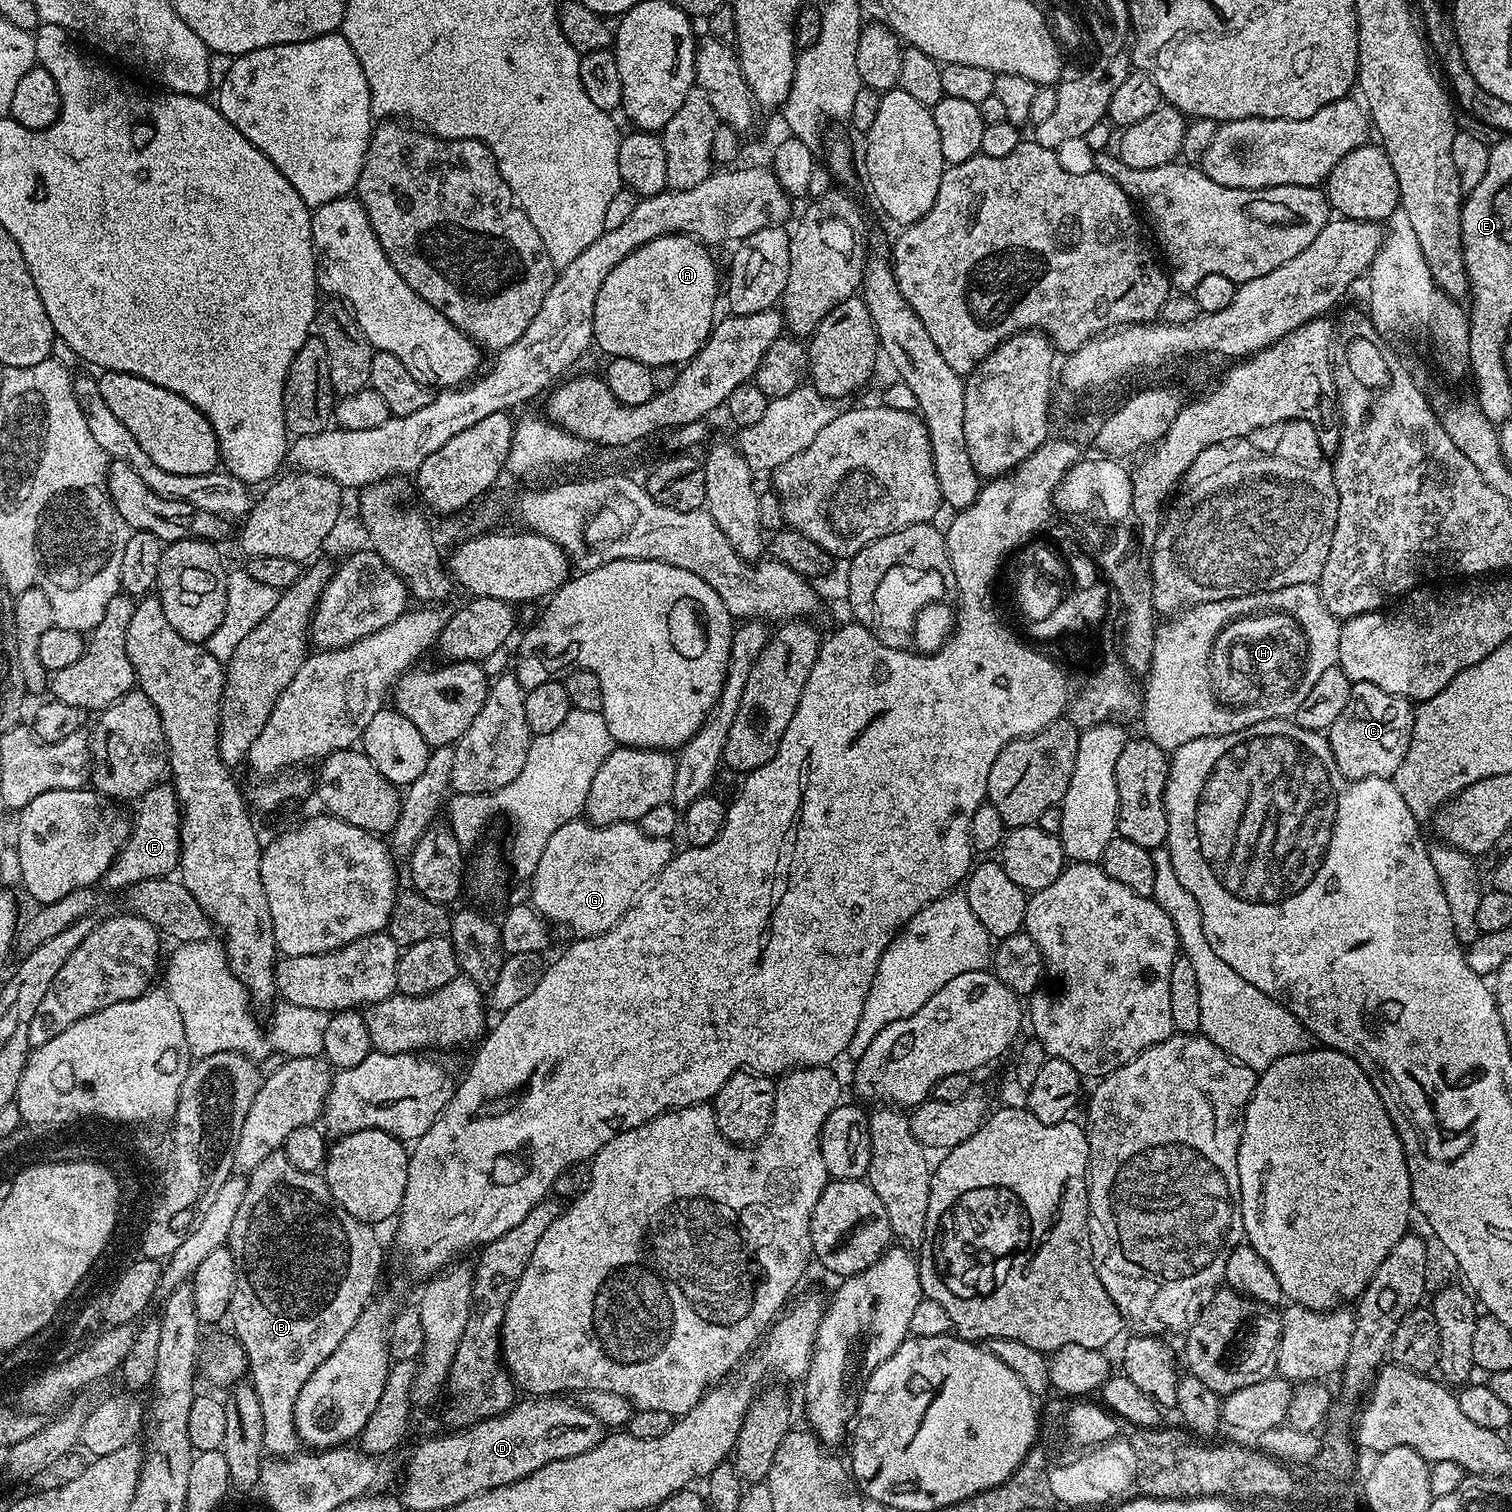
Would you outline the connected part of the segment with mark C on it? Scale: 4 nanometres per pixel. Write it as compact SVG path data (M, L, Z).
M1374 682L1353 683L1346 710L1342 710L1342 714L1338 714L1326 729L1328 745L1338 762L1338 770L1342 770L1348 780L1395 777L1398 766L1402 766L1402 758L1406 758L1415 717L1413 701L1406 697L1390 694L1382 690L1382 686L1374 686Z

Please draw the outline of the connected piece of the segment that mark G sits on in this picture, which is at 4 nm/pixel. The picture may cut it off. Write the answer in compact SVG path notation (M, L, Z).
M584 818L566 822L550 836L550 842L538 858L538 870L534 870L530 887L530 904L545 921L554 920L570 928L580 928L579 935L598 936L602 932L611 932L612 927L623 918L636 903L638 897L651 885L652 881L672 861L673 841L669 838L654 838L640 829L639 823L593 824Z

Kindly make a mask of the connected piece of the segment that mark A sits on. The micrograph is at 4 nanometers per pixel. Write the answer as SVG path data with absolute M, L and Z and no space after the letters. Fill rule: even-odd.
M669 234L622 258L622 262L606 274L606 282L602 282L602 290L598 290L592 331L595 347L600 347L605 357L634 358L649 366L680 366L698 354L712 333L712 315L716 312L716 264L707 251L701 241L691 236Z

